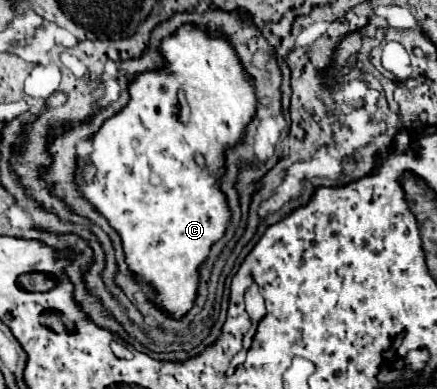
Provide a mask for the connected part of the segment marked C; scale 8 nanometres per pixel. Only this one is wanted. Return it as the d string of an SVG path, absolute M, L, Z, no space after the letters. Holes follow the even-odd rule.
M182 24L174 34L162 38L158 50L164 58L164 68L136 74L128 82L128 104L104 120L100 130L90 138L94 150L90 154L94 174L90 178L78 178L78 192L120 234L128 270L136 276L138 282L154 286L154 300L160 302L156 306L160 306L166 316L180 320L192 310L196 302L200 264L208 258L212 244L224 236L232 218L228 198L218 184L220 176L224 174L224 152L244 140L258 101L254 94L254 78L246 74L236 50L226 36L212 36L210 32L192 24ZM180 80L188 82L184 84L184 90L192 110L190 124L182 124L178 120ZM196 152L204 156L204 166L194 162Z

